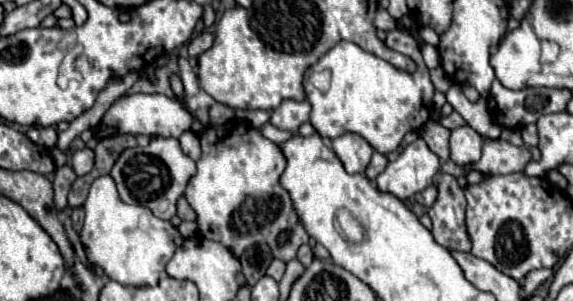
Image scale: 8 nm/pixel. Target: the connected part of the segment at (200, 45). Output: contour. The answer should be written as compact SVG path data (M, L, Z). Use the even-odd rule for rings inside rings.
M203 32L199 36L195 36L189 46L187 46L187 52L190 57L198 57L199 54L203 54L205 50L209 50L213 46L213 36L209 32Z

